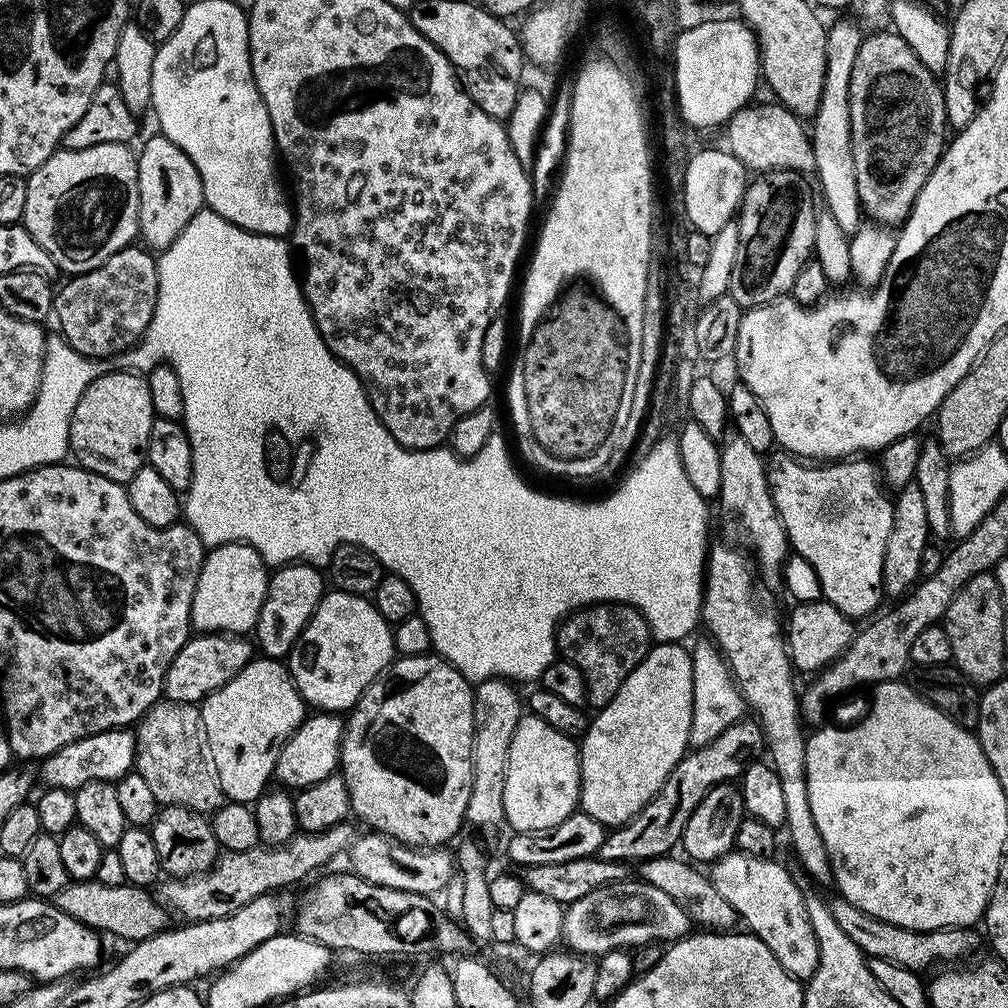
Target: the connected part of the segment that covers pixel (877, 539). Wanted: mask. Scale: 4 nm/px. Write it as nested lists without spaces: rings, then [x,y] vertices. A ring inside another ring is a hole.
[[[784,458],[788,460],[780,460],[776,465],[767,469],[769,492],[773,498],[773,504],[777,508],[779,521],[788,536],[788,543],[791,551],[797,556],[806,558],[806,562],[810,562],[810,566],[814,566],[814,574],[818,574],[818,582],[820,583],[820,595],[825,600],[829,600],[838,610],[842,610],[842,614],[846,614],[849,618],[857,618],[856,616],[864,616],[868,618],[873,615],[881,607],[880,600],[885,599],[884,595],[884,555],[886,554],[886,538],[890,538],[890,526],[892,525],[892,506],[893,501],[884,497],[886,488],[881,483],[882,476],[876,468],[871,464],[868,458],[845,458],[835,462],[805,462],[800,458]]]

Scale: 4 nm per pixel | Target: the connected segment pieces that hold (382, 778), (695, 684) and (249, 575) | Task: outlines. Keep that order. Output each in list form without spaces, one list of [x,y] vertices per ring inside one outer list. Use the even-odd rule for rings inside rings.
[[[435,654],[426,656],[400,656],[393,659],[376,681],[360,696],[346,716],[344,737],[340,747],[340,767],[346,786],[350,790],[352,816],[360,819],[371,831],[380,832],[383,836],[392,836],[409,844],[412,848],[439,848],[447,845],[447,840],[457,839],[456,831],[466,824],[466,806],[470,802],[472,789],[472,739],[476,733],[476,715],[474,714],[474,688],[454,666],[447,664]]]
[[[703,639],[690,650],[692,653],[692,721],[688,739],[692,748],[701,748],[714,742],[714,738],[718,738],[718,734],[722,734],[722,730],[726,730],[728,726],[738,722],[746,712],[744,698],[740,695],[740,691],[732,679],[732,673],[728,669],[728,664],[718,647],[711,639]]]
[[[219,544],[204,557],[204,565],[198,574],[198,586],[194,586],[192,603],[192,627],[197,633],[222,632],[225,634],[248,634],[255,629],[258,614],[268,589],[269,565],[265,564],[260,551],[249,544]]]

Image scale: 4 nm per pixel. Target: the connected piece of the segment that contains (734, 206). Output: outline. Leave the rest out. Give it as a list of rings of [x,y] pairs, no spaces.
[[[704,148],[701,152],[693,151],[688,158],[684,182],[687,223],[695,231],[705,232],[710,237],[722,230],[722,226],[733,223],[744,198],[744,174],[746,167],[743,162],[728,150],[719,152],[716,148]]]

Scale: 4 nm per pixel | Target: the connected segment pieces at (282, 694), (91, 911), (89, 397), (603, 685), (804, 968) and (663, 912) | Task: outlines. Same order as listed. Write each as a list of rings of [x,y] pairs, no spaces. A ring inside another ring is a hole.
[[[253,658],[226,686],[207,696],[199,710],[206,755],[225,797],[233,804],[255,805],[273,779],[282,746],[306,718],[306,705],[287,663]]]
[[[95,879],[73,880],[62,890],[58,890],[54,903],[58,910],[62,910],[62,914],[70,914],[70,918],[82,922],[87,928],[101,933],[109,932],[120,940],[128,940],[127,942],[150,938],[163,932],[170,924],[169,909],[149,889],[138,888],[127,882],[122,886],[102,886],[102,882]]]
[[[132,370],[102,372],[83,391],[71,415],[69,449],[83,468],[127,484],[145,465],[155,413],[145,375]]]
[[[605,602],[577,608],[556,629],[556,651],[582,670],[588,691],[587,707],[592,710],[605,708],[622,690],[622,682],[644,661],[649,647],[647,620],[639,609],[628,604]]]
[[[735,850],[711,865],[710,879],[714,890],[734,906],[737,917],[746,923],[747,931],[758,937],[782,962],[782,966],[793,978],[806,982],[818,966],[818,942],[814,926],[806,914],[805,893],[798,890],[792,872],[775,859],[754,858]]]
[[[627,878],[602,885],[567,905],[561,937],[573,953],[585,958],[599,958],[608,952],[643,948],[645,944],[675,942],[689,932],[689,918],[670,894],[639,878]]]

